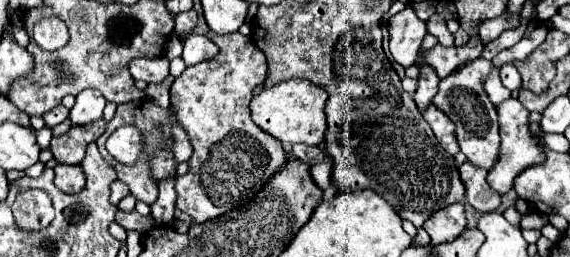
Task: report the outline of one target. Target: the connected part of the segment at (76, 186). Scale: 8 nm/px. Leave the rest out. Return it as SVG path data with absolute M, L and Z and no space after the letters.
M58 164L54 168L56 178L54 184L66 194L78 194L84 190L84 172L80 166L68 166L68 164Z

